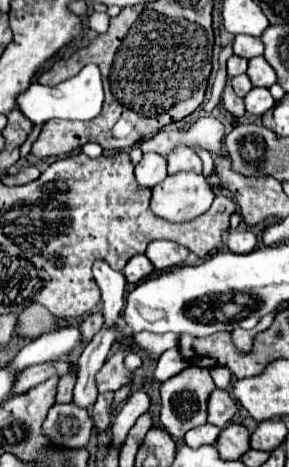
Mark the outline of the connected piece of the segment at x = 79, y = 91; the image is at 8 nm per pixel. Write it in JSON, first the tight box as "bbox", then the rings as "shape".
{"bbox":[17,65,103,125],"shape":[[[85,65],[79,75],[67,79],[65,83],[59,83],[55,87],[31,83],[25,93],[17,97],[17,107],[29,117],[35,125],[47,123],[51,119],[69,119],[69,121],[89,121],[95,119],[101,113],[103,107],[103,83],[101,83],[101,71],[97,65]]]}

